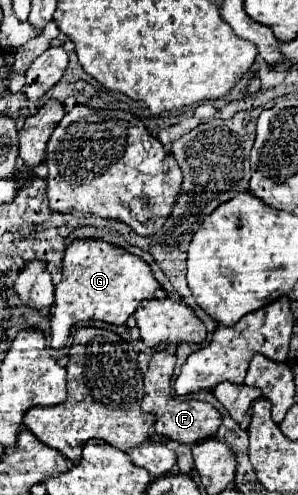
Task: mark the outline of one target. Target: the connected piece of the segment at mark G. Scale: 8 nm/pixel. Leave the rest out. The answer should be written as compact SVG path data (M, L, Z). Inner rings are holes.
M74 239L68 249L66 255L62 259L62 279L56 285L56 311L52 313L52 329L50 329L50 347L58 349L64 347L68 343L68 335L70 329L78 323L86 323L90 319L96 321L106 321L106 323L116 323L116 325L124 325L126 319L136 311L138 303L142 299L152 299L154 291L160 287L160 283L154 279L154 273L150 269L150 265L140 259L138 255L106 243L102 239Z

